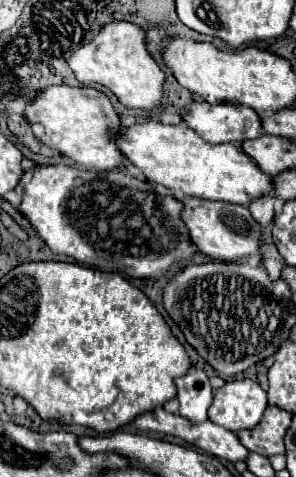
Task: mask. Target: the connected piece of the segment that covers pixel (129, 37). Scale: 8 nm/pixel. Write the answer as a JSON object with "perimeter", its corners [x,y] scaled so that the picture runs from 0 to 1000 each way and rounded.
{"perimeter":[[[378,44],[338,61],[311,90],[291,90],[264,107],[243,111],[230,124],[230,140],[250,149],[257,166],[284,178],[331,174],[365,182],[419,224],[439,229],[527,229],[541,224],[547,208],[547,178],[554,178],[554,149],[527,128],[500,115],[486,94],[486,61],[426,48],[426,44]]]}

